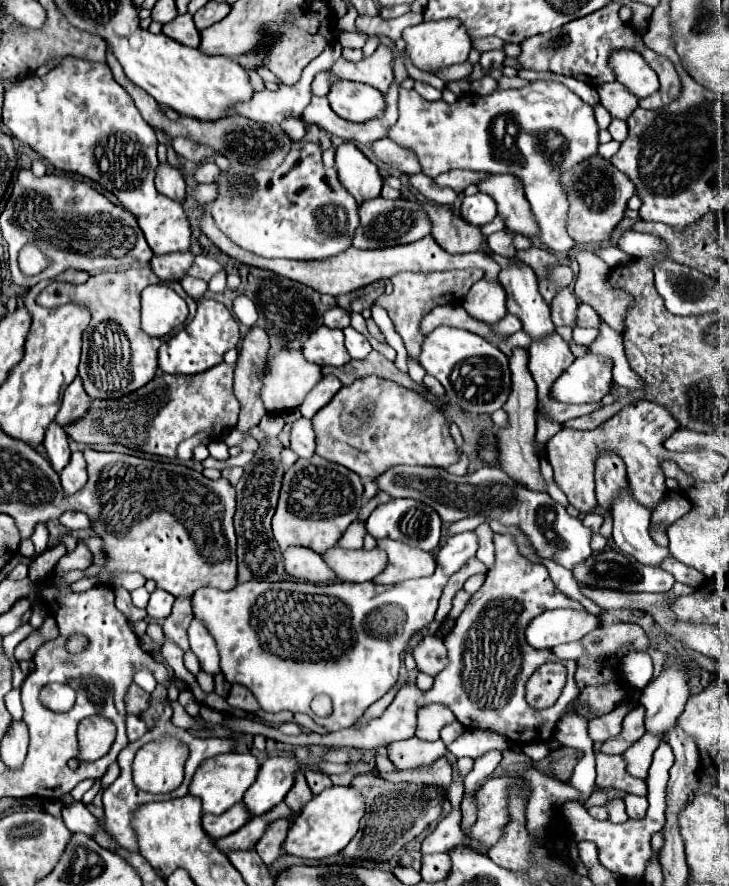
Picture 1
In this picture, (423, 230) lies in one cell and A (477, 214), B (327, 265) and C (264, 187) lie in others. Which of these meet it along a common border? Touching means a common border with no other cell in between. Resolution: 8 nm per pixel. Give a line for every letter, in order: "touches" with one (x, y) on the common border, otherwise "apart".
A: apart
B: touches (390, 246)
C: touches (358, 224)

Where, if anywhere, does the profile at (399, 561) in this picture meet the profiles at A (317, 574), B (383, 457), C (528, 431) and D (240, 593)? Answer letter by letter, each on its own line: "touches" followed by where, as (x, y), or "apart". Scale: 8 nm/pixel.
A: apart
B: apart
C: apart
D: touches (408, 579)

